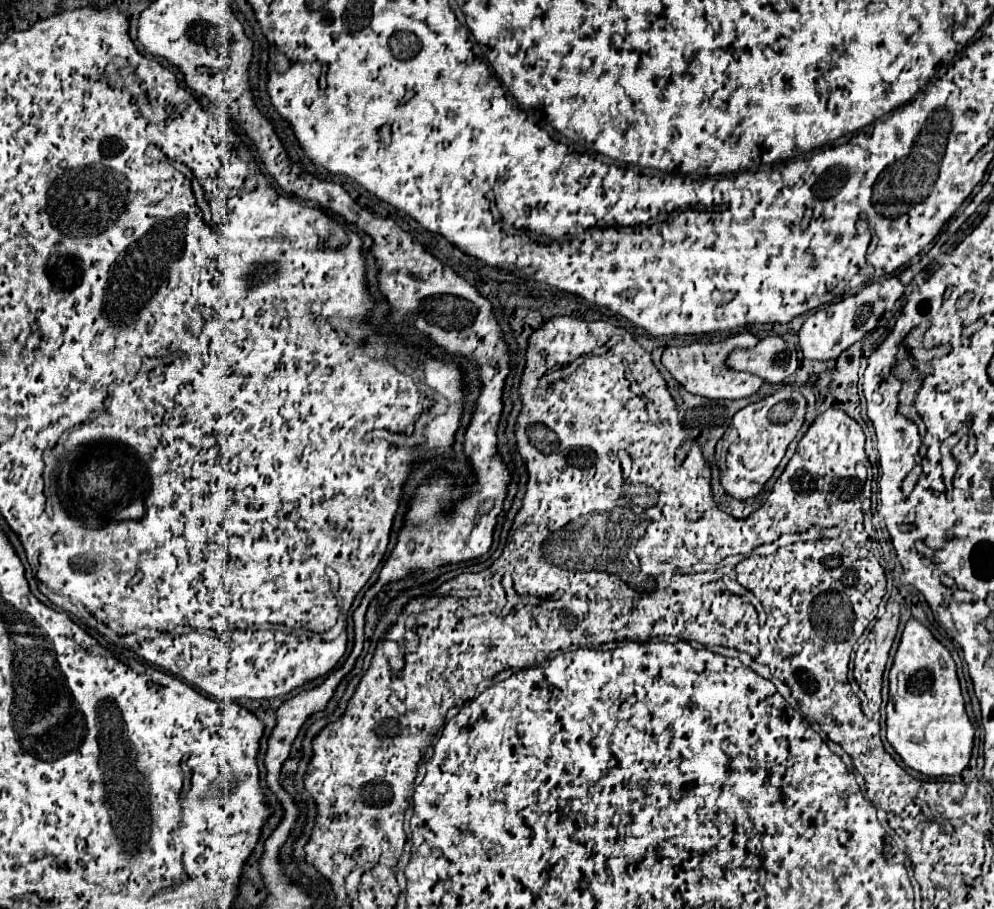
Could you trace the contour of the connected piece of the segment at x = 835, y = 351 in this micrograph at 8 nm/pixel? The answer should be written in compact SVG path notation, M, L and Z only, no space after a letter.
M893 276L883 282L873 282L873 284L865 286L863 290L859 290L857 294L853 294L841 302L827 304L827 306L819 308L817 312L813 312L799 330L799 346L801 346L803 356L809 360L837 358L843 350L847 350L851 344L859 342L867 332L871 332L877 326L883 312L903 296L905 286L907 284L899 276Z

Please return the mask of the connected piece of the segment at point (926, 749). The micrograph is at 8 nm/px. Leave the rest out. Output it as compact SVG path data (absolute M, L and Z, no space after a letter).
M909 618L891 672L886 738L901 760L931 778L959 774L971 758L973 726L965 714L961 684L949 650L915 618Z

